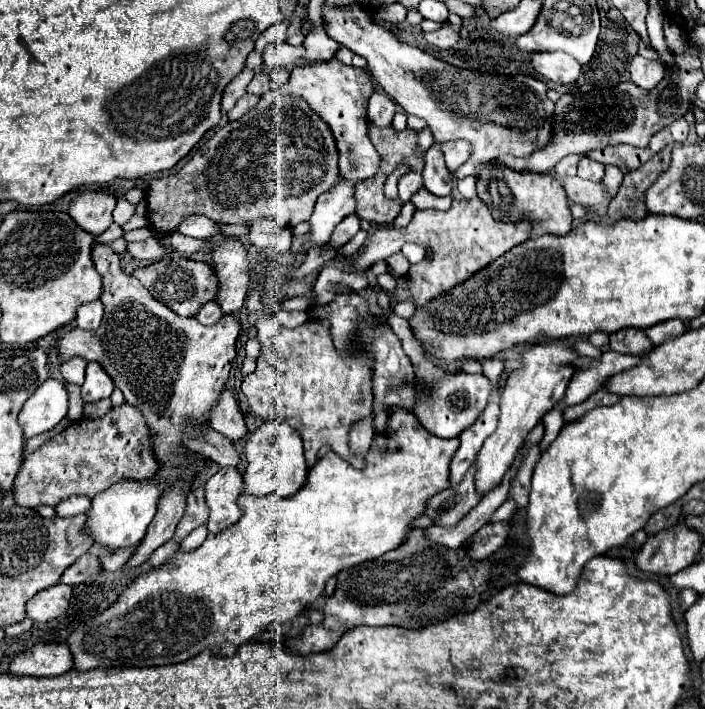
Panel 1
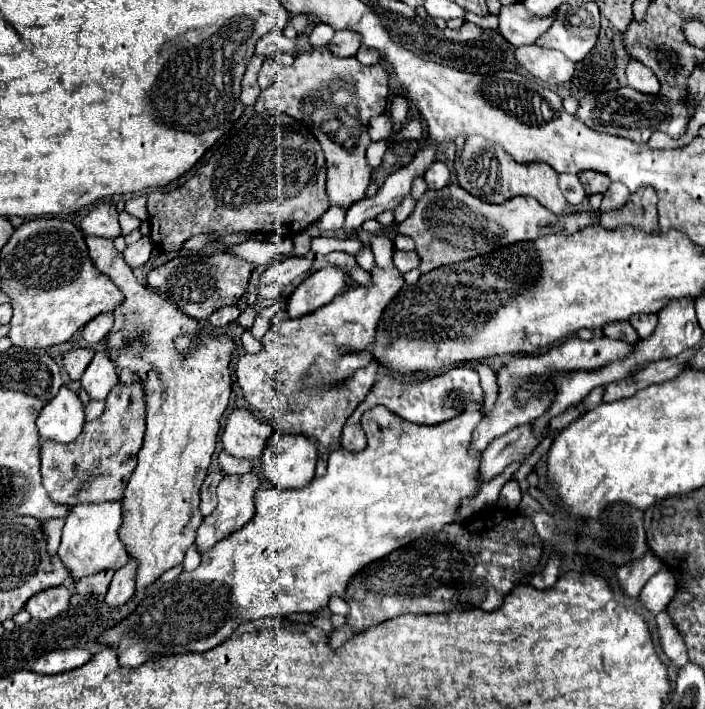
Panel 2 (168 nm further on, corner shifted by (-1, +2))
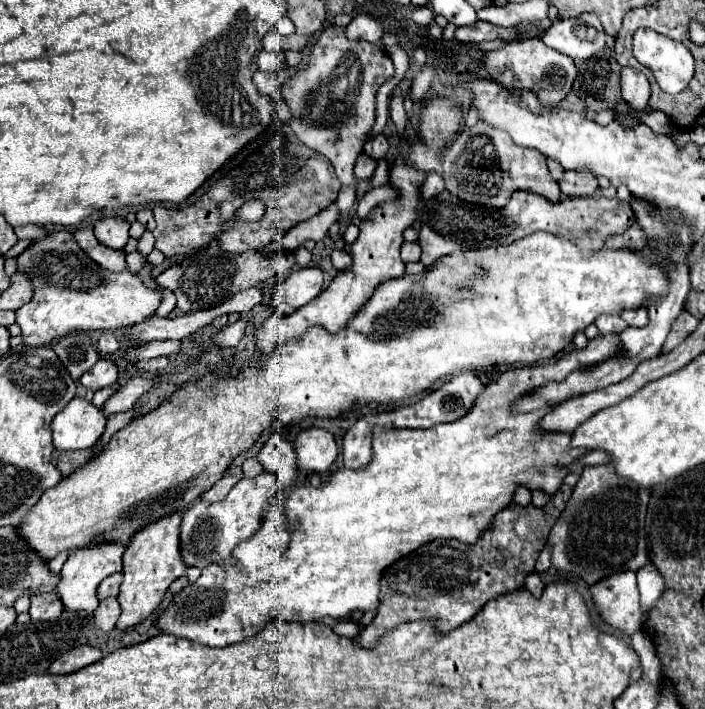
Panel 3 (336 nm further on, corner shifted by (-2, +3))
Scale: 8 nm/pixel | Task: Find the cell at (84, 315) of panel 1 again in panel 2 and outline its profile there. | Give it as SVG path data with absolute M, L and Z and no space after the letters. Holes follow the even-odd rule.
M110 312L98 314L94 320L90 320L90 322L84 326L84 330L82 330L84 340L86 340L86 342L92 342L92 344L104 340L106 334L110 332L110 328L112 328L112 322L114 322L114 318L112 318Z

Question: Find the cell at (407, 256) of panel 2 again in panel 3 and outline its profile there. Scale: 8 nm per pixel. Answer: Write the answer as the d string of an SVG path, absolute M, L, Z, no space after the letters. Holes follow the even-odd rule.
M403 243L403 247L401 247L401 259L405 259L405 261L417 261L419 257L421 257L419 243Z

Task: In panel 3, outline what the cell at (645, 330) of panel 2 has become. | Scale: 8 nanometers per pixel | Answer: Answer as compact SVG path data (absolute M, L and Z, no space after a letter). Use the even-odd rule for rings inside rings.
M637 307L637 309L623 311L623 313L621 313L621 319L623 319L627 325L631 325L631 327L645 327L645 323L649 321L645 307Z

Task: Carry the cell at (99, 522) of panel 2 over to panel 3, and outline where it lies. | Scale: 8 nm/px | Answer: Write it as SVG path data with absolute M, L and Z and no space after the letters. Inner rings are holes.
M101 545L101 547L87 547L81 551L69 551L69 559L61 569L61 581L57 583L57 595L67 611L95 611L99 605L97 587L101 579L123 571L123 547L121 545Z

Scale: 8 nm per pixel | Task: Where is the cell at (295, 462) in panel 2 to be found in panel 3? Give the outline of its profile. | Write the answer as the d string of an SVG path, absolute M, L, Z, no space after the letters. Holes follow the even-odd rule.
M321 427L301 429L295 437L295 451L299 457L299 469L325 473L337 459L335 437Z

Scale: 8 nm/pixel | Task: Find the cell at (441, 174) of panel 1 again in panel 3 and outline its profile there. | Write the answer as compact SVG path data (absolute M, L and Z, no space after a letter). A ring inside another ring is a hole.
M433 173L427 177L427 181L421 185L421 199L423 203L427 203L429 199L437 197L441 191L443 191L443 181L441 181L441 175L439 173Z

